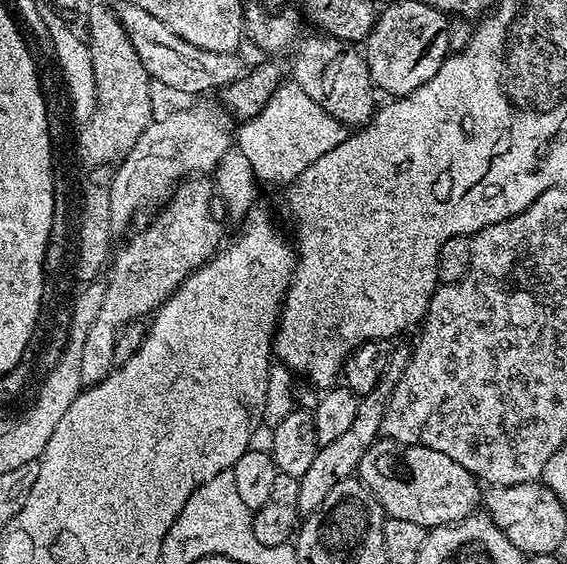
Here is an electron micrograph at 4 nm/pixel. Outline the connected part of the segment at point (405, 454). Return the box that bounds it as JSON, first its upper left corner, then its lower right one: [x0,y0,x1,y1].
[358,440,482,528]

